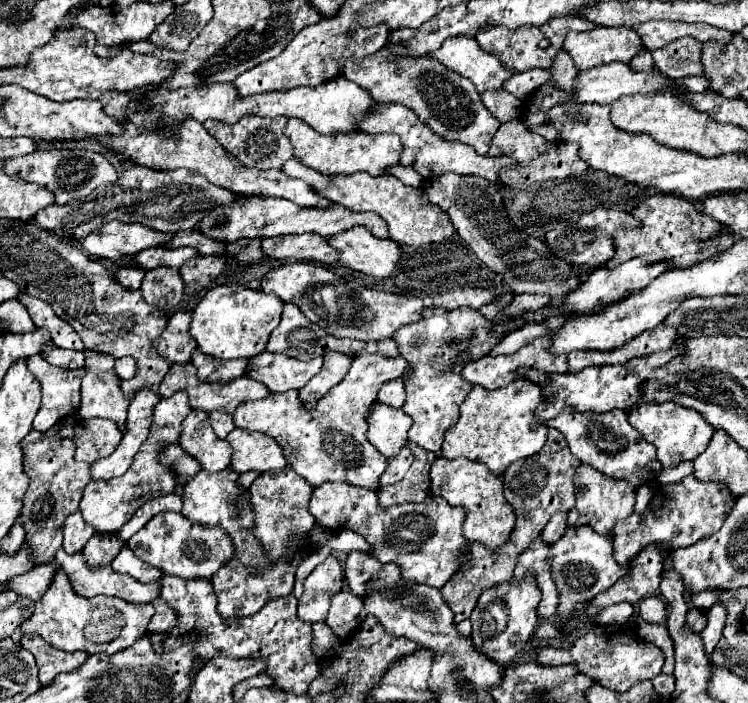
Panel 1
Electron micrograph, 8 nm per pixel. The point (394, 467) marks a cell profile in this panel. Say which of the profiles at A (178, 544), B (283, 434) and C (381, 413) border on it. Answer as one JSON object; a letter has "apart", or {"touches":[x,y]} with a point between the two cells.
{"A":"apart","B":{"touches":[383,471]},"C":{"touches":[398,451]}}

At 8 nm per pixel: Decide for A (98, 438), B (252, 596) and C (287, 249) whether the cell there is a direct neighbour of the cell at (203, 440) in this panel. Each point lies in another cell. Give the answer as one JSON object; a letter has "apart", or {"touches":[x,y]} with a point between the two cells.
{"A":"apart","B":{"touches":[215,471]},"C":"apart"}

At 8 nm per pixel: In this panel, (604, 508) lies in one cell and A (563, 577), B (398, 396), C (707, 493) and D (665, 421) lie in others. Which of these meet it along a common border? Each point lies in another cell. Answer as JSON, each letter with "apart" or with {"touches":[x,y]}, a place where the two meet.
{"A":{"touches":[590,526]},"B":"apart","C":{"touches":[621,520]},"D":"apart"}

